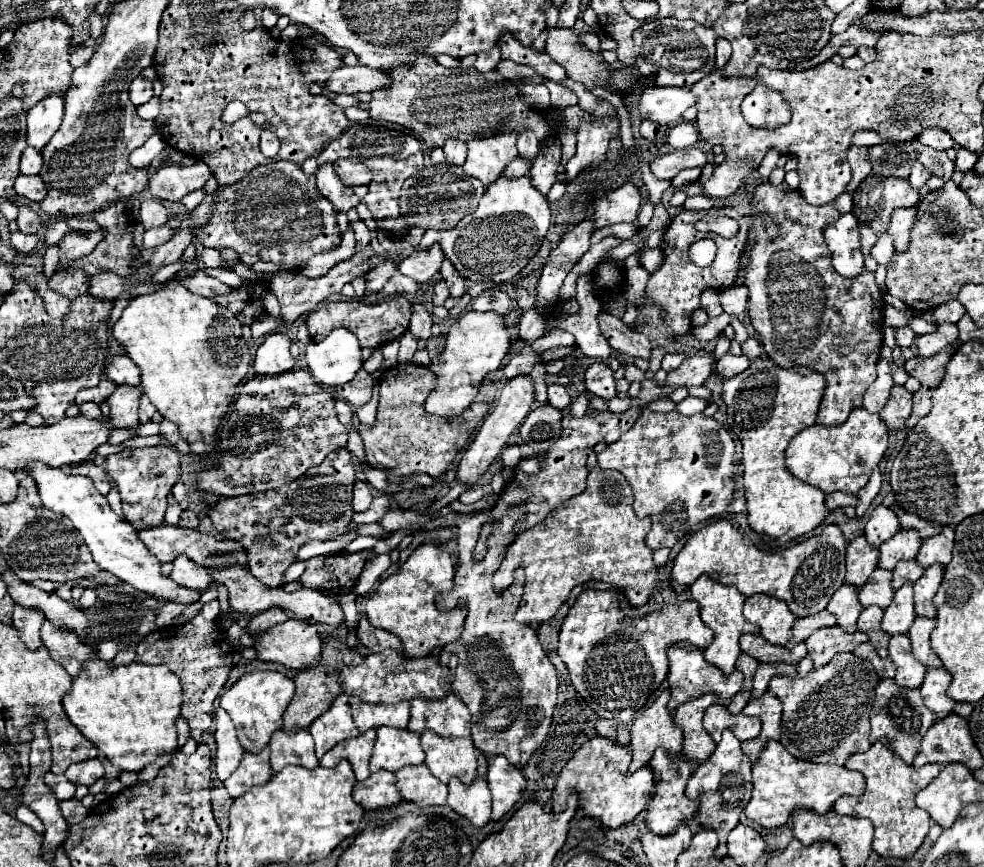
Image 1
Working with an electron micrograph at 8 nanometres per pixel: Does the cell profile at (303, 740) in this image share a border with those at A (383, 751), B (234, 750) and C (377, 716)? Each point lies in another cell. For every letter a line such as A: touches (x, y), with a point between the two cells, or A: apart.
A: apart
B: apart
C: apart

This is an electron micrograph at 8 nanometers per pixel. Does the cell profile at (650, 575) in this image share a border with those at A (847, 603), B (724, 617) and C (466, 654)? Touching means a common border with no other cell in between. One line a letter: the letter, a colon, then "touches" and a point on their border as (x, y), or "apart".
A: apart
B: apart
C: touches (511, 584)

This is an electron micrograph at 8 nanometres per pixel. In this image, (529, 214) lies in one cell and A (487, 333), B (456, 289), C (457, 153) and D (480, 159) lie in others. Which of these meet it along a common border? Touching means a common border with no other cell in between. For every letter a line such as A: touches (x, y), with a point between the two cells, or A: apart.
A: apart
B: touches (457, 269)
C: apart
D: touches (495, 180)

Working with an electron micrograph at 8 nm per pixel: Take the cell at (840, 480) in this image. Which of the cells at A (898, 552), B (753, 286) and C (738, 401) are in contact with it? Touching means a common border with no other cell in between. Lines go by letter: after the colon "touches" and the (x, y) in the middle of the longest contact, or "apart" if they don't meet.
A: apart
B: touches (842, 422)
C: touches (795, 475)

